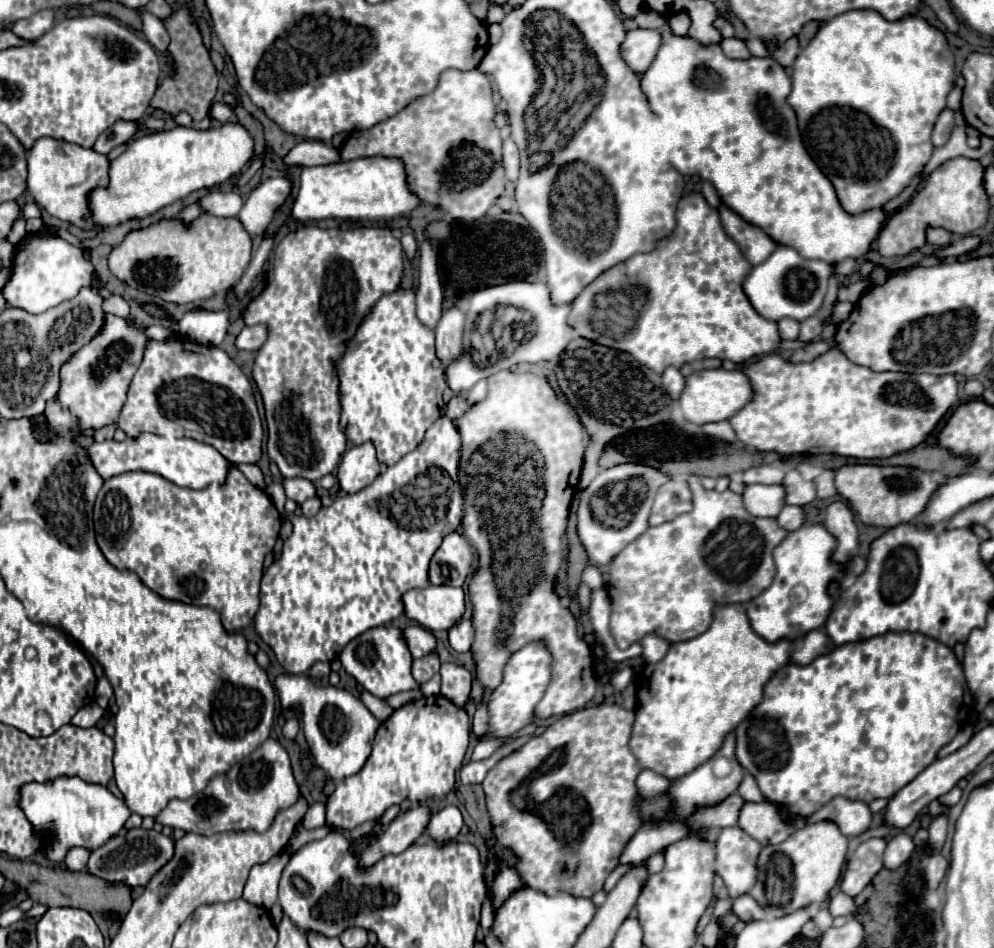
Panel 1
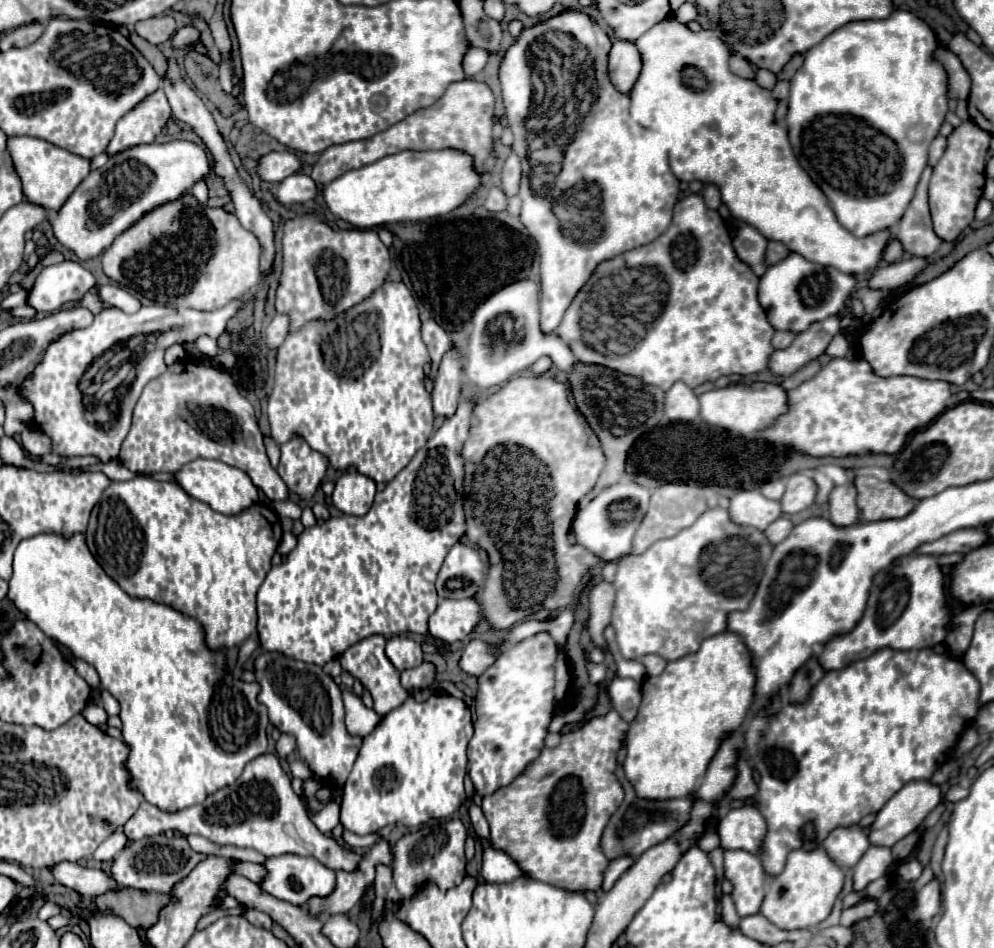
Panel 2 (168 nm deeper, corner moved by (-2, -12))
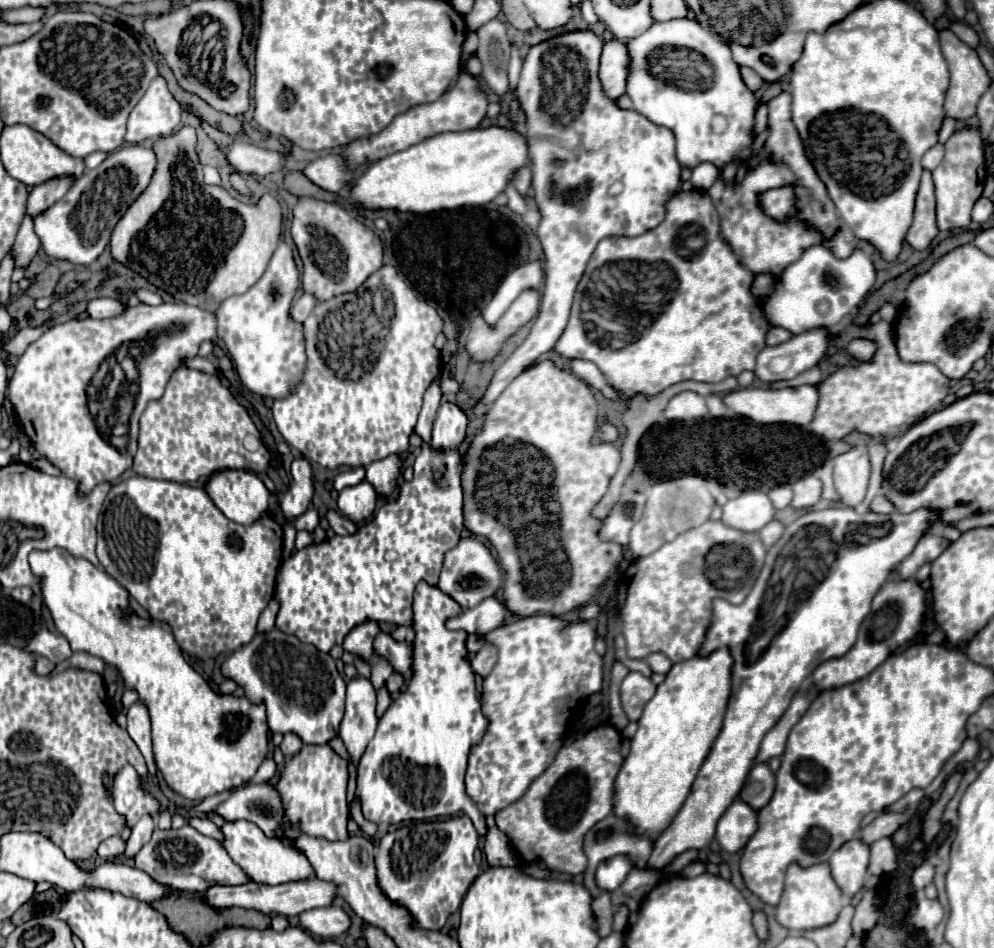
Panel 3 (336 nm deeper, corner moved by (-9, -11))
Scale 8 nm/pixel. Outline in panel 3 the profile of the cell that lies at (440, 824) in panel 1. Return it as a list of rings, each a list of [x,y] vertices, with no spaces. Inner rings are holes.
[[[466,815],[444,821],[416,821],[386,833],[376,849],[376,881],[380,891],[396,905],[408,909],[420,929],[440,931],[446,919],[460,907],[464,893],[478,875],[474,851],[478,835]]]

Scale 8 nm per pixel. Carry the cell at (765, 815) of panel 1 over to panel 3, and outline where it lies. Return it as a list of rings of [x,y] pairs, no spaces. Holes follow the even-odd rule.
[[[736,799],[728,811],[720,817],[718,827],[716,827],[716,841],[726,853],[736,853],[740,851],[746,841],[754,835],[756,831],[756,811],[746,805],[744,801]]]

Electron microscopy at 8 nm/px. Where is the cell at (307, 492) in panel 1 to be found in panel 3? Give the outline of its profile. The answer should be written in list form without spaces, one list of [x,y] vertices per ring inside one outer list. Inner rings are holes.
[[[180,367],[172,373],[164,395],[158,401],[150,401],[140,417],[140,439],[138,439],[138,453],[134,457],[132,469],[150,479],[162,481],[176,481],[176,483],[194,483],[204,475],[210,475],[218,469],[248,469],[262,473],[268,467],[270,453],[266,447],[258,447],[256,451],[244,449],[242,441],[246,435],[260,435],[256,425],[252,423],[248,411],[234,399],[234,395],[212,375]]]

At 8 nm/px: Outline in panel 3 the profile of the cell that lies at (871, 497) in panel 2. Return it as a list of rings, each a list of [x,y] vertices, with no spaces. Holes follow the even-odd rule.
[[[878,495],[878,497],[872,499],[872,511],[874,513],[892,513],[894,505],[888,499],[884,499],[882,495]]]

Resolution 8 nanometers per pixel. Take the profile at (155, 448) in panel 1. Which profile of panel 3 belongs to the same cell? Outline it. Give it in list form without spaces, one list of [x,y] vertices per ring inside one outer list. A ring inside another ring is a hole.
[[[218,471],[206,485],[210,499],[232,521],[252,525],[268,515],[270,491],[248,471]]]

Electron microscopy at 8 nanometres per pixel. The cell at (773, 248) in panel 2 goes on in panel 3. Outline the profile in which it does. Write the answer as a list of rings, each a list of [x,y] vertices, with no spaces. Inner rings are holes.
[[[780,93],[772,101],[768,101],[768,139],[764,143],[766,159],[758,163],[754,169],[748,169],[742,181],[724,183],[718,179],[710,189],[708,195],[716,205],[720,215],[720,235],[738,255],[740,265],[744,265],[754,275],[770,273],[778,277],[782,269],[790,263],[798,261],[800,255],[826,239],[832,239],[840,231],[840,217],[832,199],[828,197],[826,185],[820,181],[814,165],[808,161],[800,135],[790,119],[790,93]],[[776,187],[792,187],[796,197],[796,215],[784,221],[776,221],[764,213],[760,207],[760,195],[768,189]]]

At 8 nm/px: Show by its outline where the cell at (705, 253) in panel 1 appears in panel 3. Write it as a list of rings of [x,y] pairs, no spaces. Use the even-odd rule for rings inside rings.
[[[698,189],[678,191],[678,193],[672,195],[672,199],[668,199],[666,217],[656,229],[650,229],[648,233],[642,233],[640,237],[604,237],[596,245],[596,249],[594,249],[594,253],[592,253],[592,257],[590,257],[590,261],[586,265],[586,271],[584,271],[584,275],[582,275],[582,279],[578,283],[568,327],[564,329],[564,333],[558,339],[554,349],[564,357],[586,359],[586,361],[596,363],[600,367],[600,371],[604,373],[604,377],[608,379],[608,383],[612,387],[616,387],[618,391],[622,391],[624,395],[632,395],[632,393],[656,395],[656,393],[664,391],[666,387],[670,387],[674,383],[680,383],[680,381],[688,381],[688,379],[704,381],[704,383],[718,383],[718,381],[724,381],[726,377],[732,377],[732,375],[736,377],[742,371],[754,371],[756,357],[766,347],[764,337],[766,337],[766,333],[770,329],[770,323],[768,323],[764,311],[758,307],[756,299],[750,293],[752,281],[754,281],[754,273],[746,271],[738,263],[738,257],[734,255],[734,251],[720,237],[720,219],[718,219],[716,207],[712,205],[708,193],[698,191]]]

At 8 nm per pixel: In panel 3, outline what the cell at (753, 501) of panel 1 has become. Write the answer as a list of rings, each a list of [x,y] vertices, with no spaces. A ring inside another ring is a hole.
[[[748,491],[736,499],[730,499],[722,507],[724,525],[740,531],[760,531],[772,521],[776,509],[772,501],[762,491]]]

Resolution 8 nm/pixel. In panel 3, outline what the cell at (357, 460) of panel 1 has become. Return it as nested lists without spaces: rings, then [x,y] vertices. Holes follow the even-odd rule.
[[[368,481],[342,489],[338,497],[340,513],[356,525],[362,525],[368,519],[372,519],[376,503],[378,503],[378,495]]]

